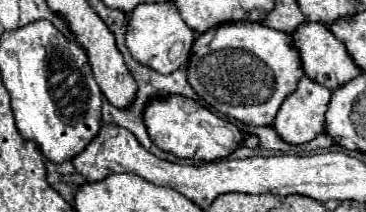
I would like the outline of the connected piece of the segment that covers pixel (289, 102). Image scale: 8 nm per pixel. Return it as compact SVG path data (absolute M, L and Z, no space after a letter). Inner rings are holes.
M302 77L298 89L286 97L276 119L276 133L290 145L302 145L324 131L324 115L330 101L330 89Z

